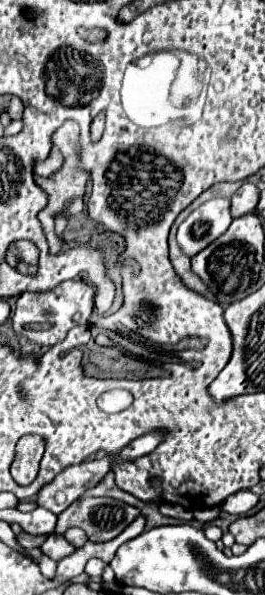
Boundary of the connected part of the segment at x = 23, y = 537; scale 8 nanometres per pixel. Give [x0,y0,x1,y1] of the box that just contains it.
[17,533,47,549]

